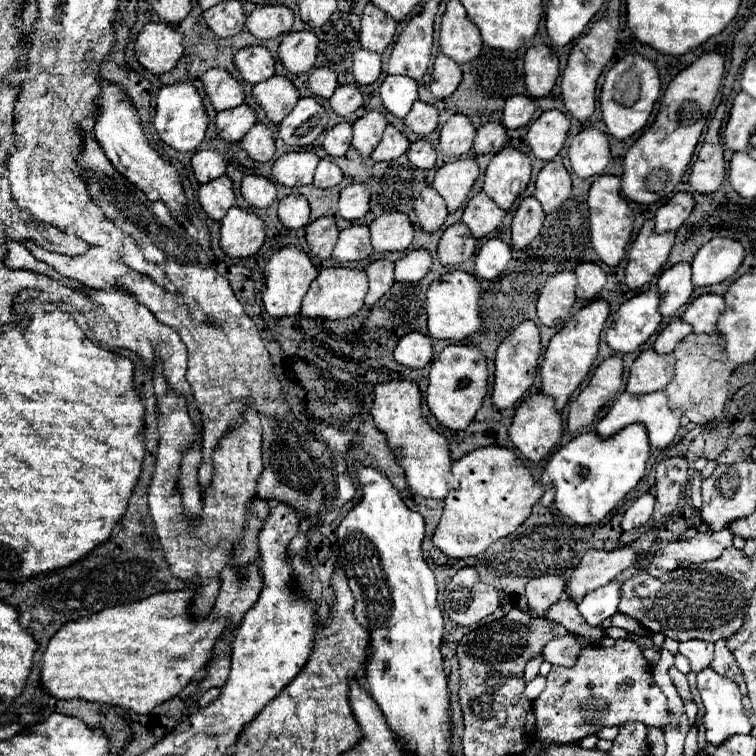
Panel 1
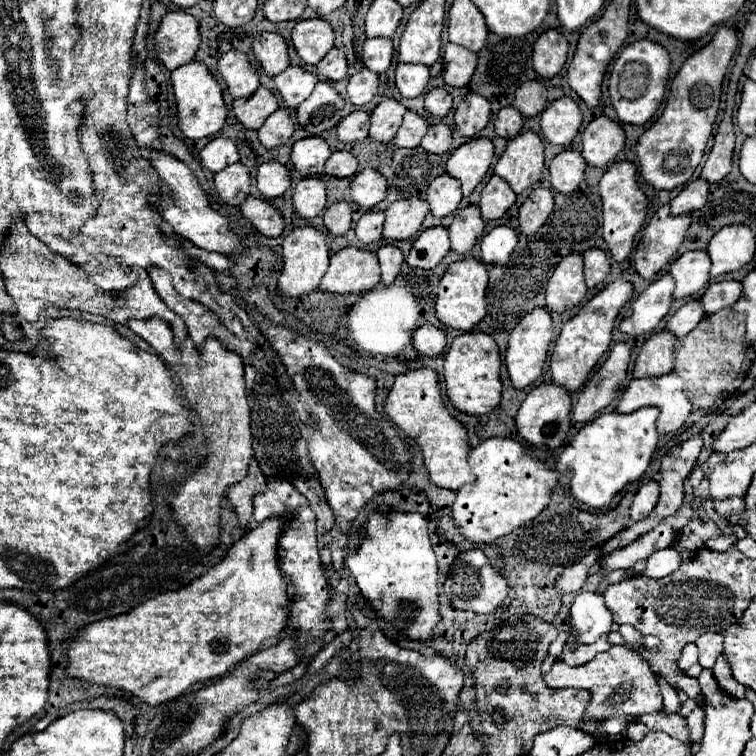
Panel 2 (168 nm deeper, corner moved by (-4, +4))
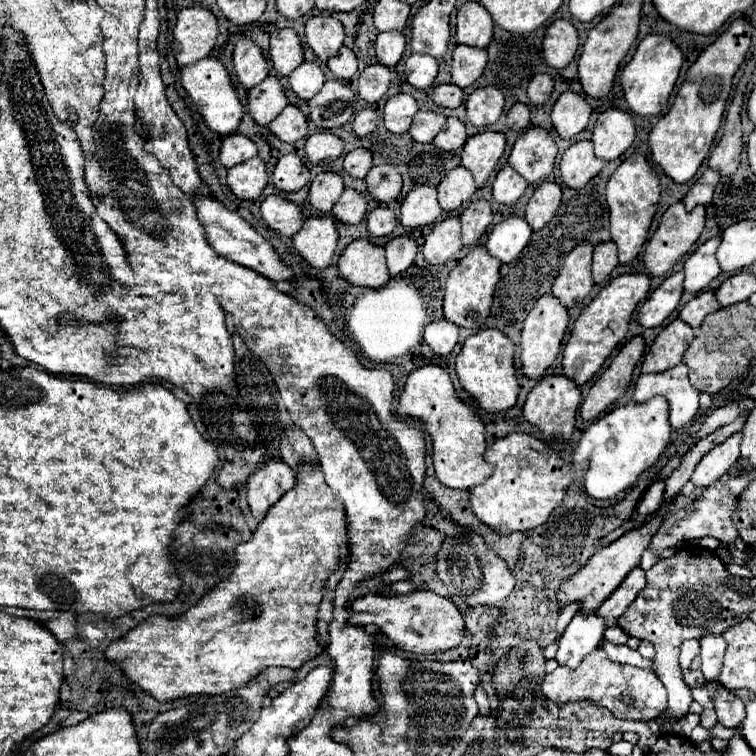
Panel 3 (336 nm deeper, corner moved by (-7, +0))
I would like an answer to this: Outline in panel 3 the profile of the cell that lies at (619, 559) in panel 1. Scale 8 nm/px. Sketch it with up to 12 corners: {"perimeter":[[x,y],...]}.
{"perimeter":[[712,486],[662,522],[648,550],[662,554],[704,536],[734,542],[736,496]]}

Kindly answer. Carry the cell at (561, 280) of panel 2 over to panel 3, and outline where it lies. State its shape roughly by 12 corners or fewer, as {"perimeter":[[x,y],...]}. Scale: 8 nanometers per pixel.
{"perimeter":[[592,244],[572,248],[552,294],[562,306],[592,290]]}

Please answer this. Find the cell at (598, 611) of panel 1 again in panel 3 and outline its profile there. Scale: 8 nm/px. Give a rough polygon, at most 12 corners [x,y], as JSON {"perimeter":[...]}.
{"perimeter":[[578,612],[560,638],[556,660],[576,668],[604,638],[600,614]]}

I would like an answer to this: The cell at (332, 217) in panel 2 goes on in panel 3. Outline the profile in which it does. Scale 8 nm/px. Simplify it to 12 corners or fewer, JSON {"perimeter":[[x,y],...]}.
{"perimeter":[[344,190],[332,208],[342,224],[358,224],[366,214],[366,198]]}

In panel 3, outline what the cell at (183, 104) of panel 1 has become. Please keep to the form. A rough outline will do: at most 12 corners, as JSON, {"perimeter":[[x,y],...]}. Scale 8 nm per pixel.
{"perimeter":[[220,60],[182,68],[182,86],[212,132],[228,136],[244,110]]}

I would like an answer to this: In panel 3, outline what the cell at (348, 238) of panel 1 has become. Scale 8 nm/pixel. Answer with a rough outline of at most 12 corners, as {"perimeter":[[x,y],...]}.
{"perimeter":[[388,206],[368,214],[372,238],[388,236],[396,228],[396,214]]}

